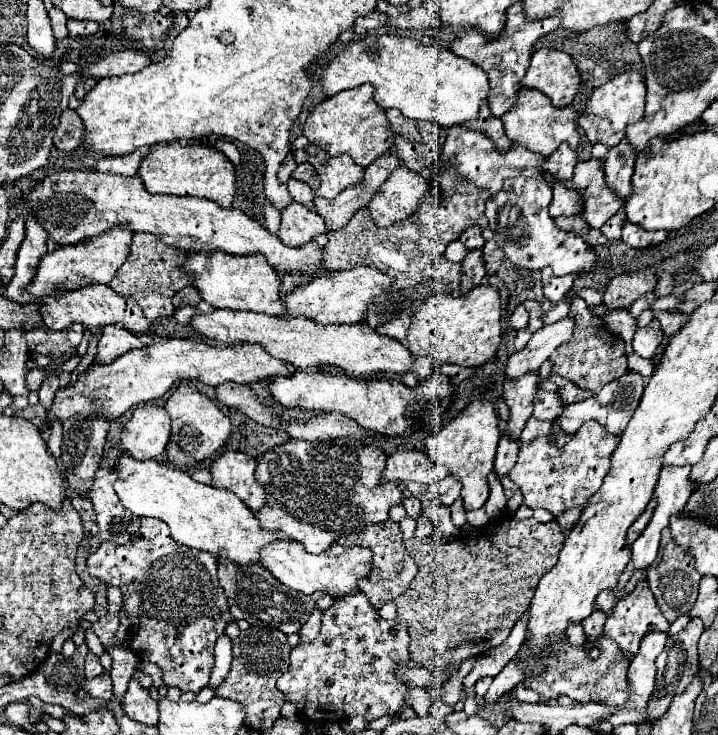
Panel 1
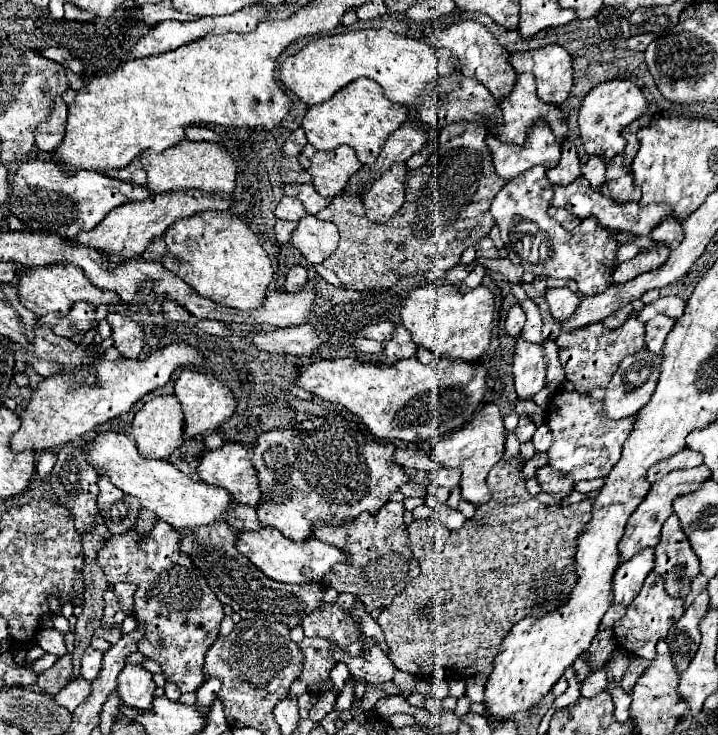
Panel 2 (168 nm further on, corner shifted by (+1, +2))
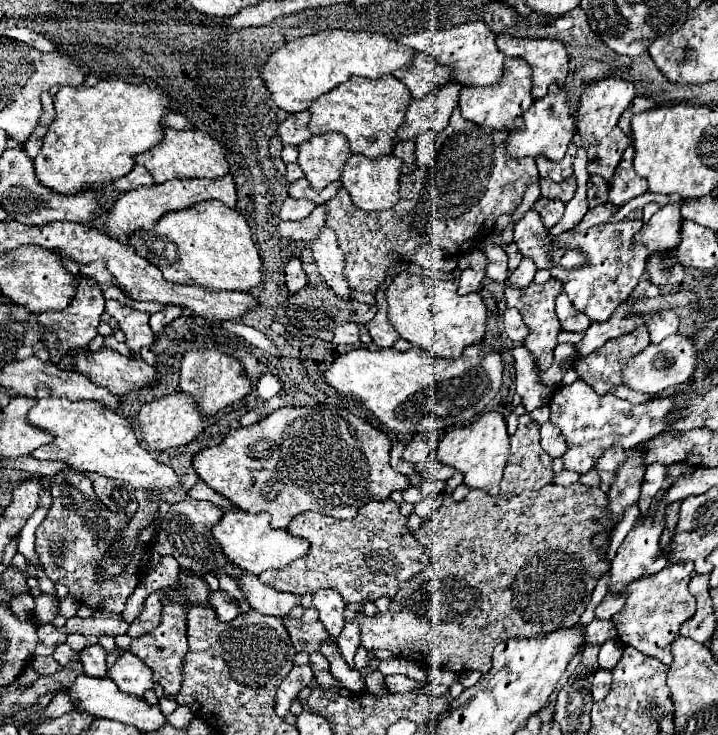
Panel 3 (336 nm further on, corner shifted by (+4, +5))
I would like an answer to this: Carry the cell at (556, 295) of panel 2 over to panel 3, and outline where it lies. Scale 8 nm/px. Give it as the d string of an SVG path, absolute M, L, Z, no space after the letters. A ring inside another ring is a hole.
M562 292L556 300L556 314L558 314L558 320L562 324L562 330L568 330L568 332L586 332L588 326L590 326L590 318L588 316L582 316L582 312L578 312L566 292Z

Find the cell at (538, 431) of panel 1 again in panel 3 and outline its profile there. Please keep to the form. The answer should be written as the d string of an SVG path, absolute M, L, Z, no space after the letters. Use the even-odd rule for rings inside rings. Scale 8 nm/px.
M552 422L542 424L540 436L542 436L542 440L540 440L542 448L544 448L552 458L560 458L560 456L566 452L566 438L562 436L562 432L560 432L560 428L558 428L556 424L552 424Z

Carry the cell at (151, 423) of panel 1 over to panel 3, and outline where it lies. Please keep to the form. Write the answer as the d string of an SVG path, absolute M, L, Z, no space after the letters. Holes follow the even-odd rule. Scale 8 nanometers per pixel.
M176 392L172 396L166 396L162 400L154 400L142 406L138 414L140 426L142 426L142 438L152 450L166 450L172 446L184 446L190 444L204 428L206 428L206 416L198 410L194 398L190 398L184 392Z

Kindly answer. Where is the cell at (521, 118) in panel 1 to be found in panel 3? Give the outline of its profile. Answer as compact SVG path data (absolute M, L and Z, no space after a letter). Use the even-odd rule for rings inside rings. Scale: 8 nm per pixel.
M506 58L504 60L504 74L502 74L500 82L496 82L492 86L476 86L476 88L464 86L460 92L458 106L462 110L462 116L474 124L488 126L494 130L510 128L510 132L512 132L512 130L522 128L522 114L534 102L530 88L532 88L530 66L522 58Z

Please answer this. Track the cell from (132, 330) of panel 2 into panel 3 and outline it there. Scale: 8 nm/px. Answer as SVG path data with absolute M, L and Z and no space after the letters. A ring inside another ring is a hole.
M108 300L106 312L114 320L118 320L120 330L126 334L126 346L132 352L140 352L140 348L154 344L154 334L150 334L150 324L148 324L150 320L148 312L138 312L134 308L128 308L118 300Z

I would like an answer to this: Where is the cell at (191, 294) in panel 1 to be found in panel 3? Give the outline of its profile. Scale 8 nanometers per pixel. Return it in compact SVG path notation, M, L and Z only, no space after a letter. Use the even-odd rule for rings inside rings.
M168 306L166 310L152 314L152 318L150 318L150 326L152 326L154 336L160 336L160 334L162 334L162 330L164 330L164 326L166 326L166 324L170 324L174 318L178 318L178 316L180 316L180 312L182 312L182 310L180 310L178 306Z

